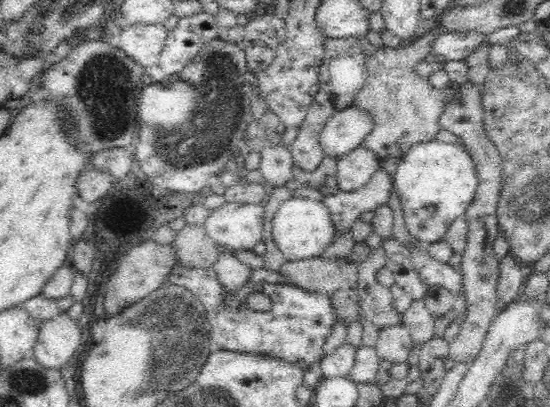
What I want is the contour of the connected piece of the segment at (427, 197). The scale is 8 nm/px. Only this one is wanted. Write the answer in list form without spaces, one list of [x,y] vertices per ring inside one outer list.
[[[438,139],[411,146],[407,154],[398,162],[398,168],[393,178],[399,201],[403,206],[405,227],[414,239],[418,239],[424,244],[443,240],[449,226],[458,217],[464,216],[468,206],[474,200],[478,186],[475,163],[466,149],[461,145],[446,143]]]

